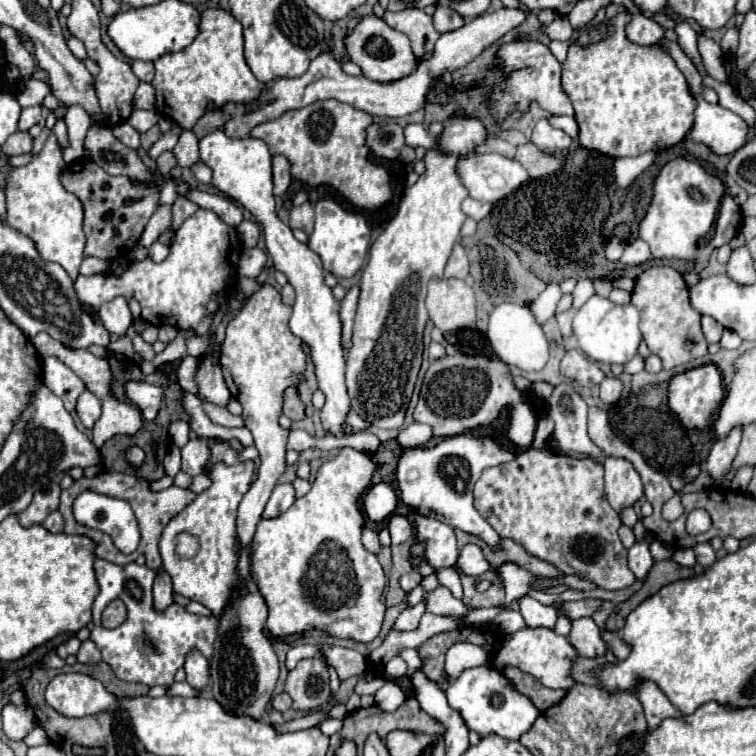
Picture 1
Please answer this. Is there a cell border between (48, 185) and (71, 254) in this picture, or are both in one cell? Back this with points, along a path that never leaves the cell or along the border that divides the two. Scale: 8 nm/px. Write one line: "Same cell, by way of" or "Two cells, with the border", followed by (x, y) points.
Same cell, by way of (48, 219)

